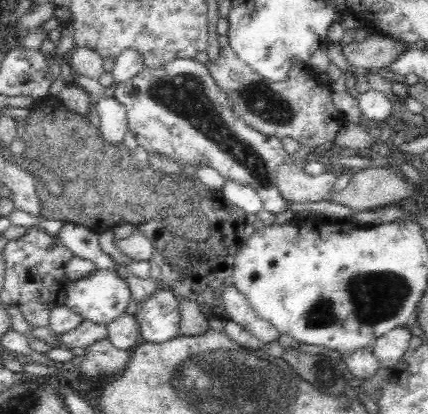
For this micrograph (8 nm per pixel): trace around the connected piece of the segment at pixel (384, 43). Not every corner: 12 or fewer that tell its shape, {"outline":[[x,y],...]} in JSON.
{"outline":[[372,35],[342,44],[353,70],[384,71],[407,45]]}

